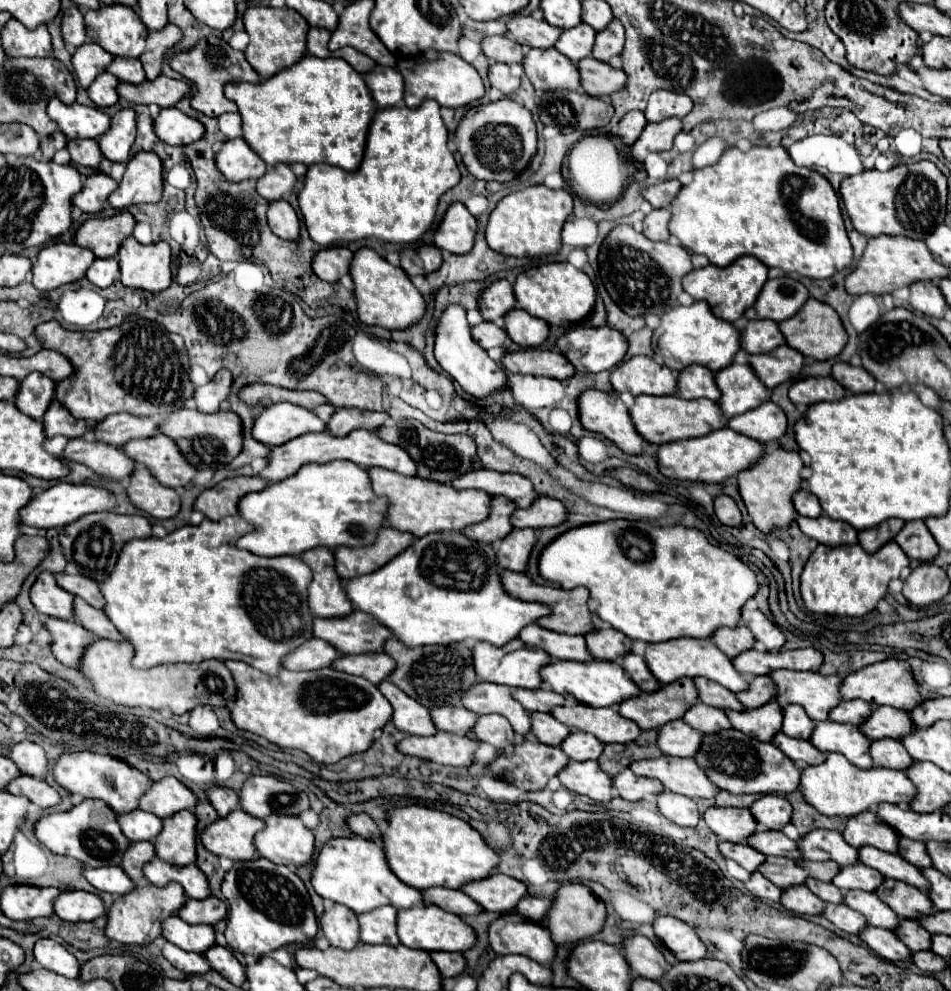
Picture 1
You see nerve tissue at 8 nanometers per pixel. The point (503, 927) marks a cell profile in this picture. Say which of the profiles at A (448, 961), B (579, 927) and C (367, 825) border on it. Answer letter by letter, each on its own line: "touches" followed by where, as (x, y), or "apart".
A: apart
B: touches (549, 933)
C: apart

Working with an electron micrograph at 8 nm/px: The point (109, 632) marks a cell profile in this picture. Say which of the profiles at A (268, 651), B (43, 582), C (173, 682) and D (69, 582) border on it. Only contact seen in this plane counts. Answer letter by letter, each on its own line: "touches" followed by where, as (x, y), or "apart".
A: touches (112, 624)
B: touches (72, 607)
C: touches (109, 638)
D: touches (87, 602)

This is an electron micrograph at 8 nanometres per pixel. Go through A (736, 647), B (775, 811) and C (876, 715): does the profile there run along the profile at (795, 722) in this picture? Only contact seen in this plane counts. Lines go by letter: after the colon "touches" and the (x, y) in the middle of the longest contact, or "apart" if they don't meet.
A: apart
B: apart
C: apart

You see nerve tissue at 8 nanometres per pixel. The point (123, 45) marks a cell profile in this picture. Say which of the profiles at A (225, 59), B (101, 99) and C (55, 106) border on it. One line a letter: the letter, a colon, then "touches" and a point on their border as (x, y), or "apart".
A: apart
B: apart
C: apart

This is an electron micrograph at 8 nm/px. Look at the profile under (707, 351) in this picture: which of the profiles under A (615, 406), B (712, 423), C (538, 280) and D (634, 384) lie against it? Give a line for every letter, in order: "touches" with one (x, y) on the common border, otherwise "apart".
A: apart
B: apart
C: apart
D: touches (666, 366)

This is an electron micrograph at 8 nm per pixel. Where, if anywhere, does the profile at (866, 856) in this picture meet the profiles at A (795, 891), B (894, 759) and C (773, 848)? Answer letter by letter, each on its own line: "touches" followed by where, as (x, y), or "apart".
A: apart
B: apart
C: apart

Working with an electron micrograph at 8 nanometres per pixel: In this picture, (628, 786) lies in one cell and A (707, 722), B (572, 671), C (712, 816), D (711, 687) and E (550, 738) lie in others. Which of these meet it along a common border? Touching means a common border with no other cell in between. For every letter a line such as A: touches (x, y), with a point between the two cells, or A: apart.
A: apart
B: apart
C: apart
D: apart
E: apart

